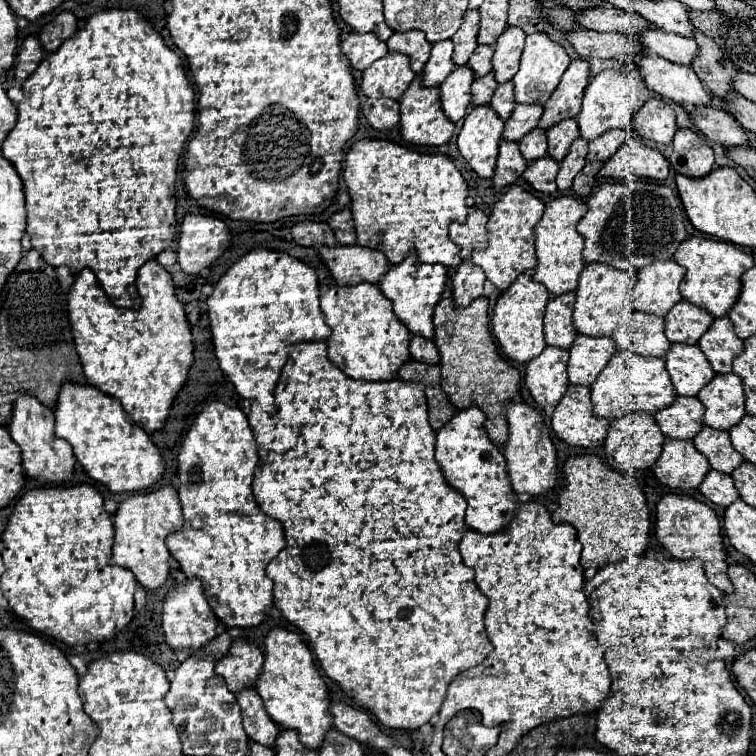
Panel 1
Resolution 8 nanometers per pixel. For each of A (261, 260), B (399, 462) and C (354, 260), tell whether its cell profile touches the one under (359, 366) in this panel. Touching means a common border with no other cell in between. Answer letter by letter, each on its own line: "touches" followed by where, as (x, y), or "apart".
A: touches (323, 316)
B: touches (349, 375)
C: touches (356, 283)

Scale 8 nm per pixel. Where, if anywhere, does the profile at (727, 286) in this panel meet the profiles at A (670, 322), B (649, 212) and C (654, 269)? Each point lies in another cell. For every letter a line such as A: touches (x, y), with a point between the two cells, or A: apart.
A: touches (699, 305)
B: touches (677, 248)
C: touches (679, 288)

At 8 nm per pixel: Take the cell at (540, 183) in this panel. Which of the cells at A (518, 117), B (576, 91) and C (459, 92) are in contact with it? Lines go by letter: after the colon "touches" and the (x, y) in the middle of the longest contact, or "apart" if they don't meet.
A: apart
B: apart
C: apart

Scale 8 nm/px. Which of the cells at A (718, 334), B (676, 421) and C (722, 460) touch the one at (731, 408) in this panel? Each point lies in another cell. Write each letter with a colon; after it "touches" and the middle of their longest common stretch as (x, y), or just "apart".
A: touches (723, 373)
B: touches (703, 408)
C: touches (715, 428)

